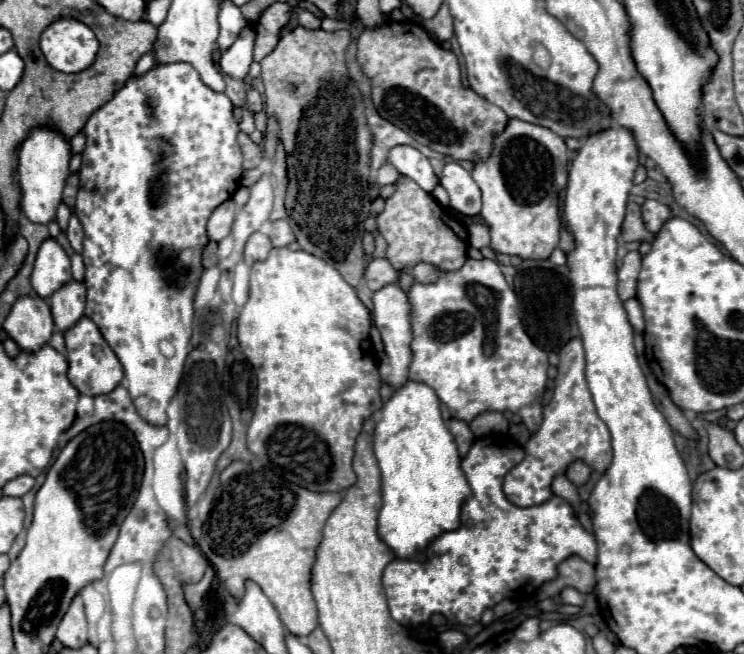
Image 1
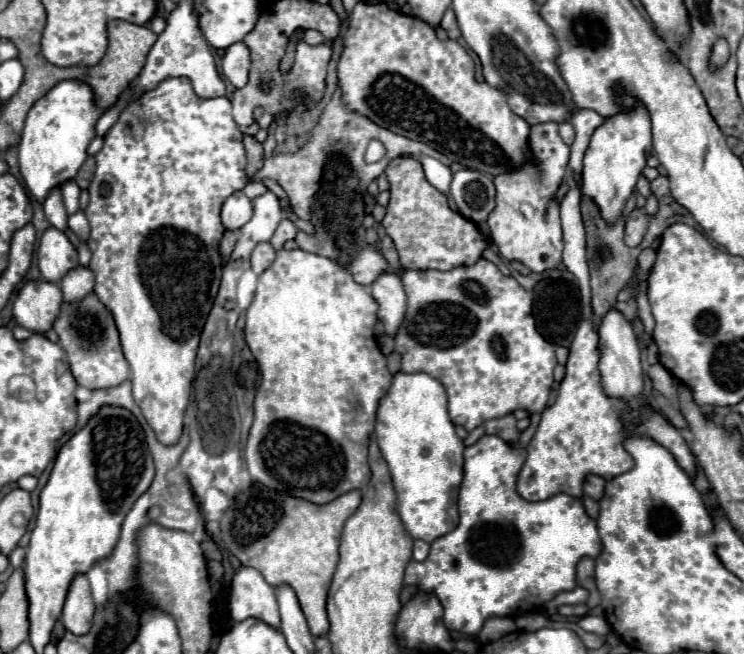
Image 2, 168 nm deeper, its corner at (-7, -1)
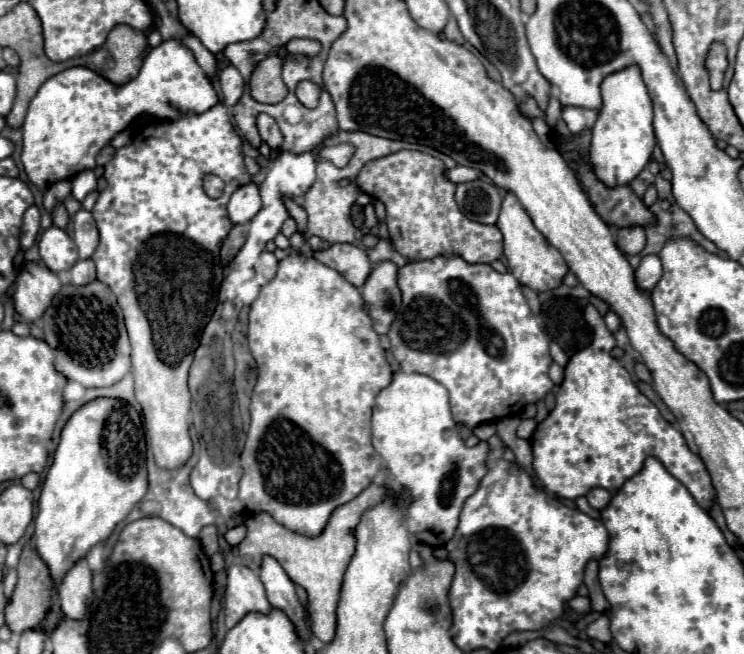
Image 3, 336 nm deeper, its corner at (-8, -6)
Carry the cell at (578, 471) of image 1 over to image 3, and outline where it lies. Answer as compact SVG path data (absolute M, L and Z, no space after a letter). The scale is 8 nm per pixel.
M594 488L594 490L590 490L590 492L586 494L586 498L588 498L588 502L590 502L592 508L602 510L604 506L608 506L608 502L610 502L612 496L610 496L610 492L604 490L604 488Z

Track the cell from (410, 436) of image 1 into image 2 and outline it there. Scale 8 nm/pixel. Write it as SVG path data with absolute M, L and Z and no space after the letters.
M397 373L393 377L393 383L387 391L387 395L381 399L379 411L377 411L377 425L375 425L375 437L381 449L381 455L385 457L393 487L397 493L397 513L403 521L403 527L413 539L423 539L427 543L435 541L437 537L449 533L459 523L457 513L457 491L463 481L463 441L455 433L455 425L451 423L447 415L447 395L439 381L429 377L427 373Z

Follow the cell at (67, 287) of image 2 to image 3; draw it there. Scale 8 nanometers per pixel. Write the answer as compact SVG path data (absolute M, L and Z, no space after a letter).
M88 258L88 260L78 260L72 268L70 268L70 274L72 274L72 284L90 284L92 280L96 280L96 268L94 268L94 262Z

